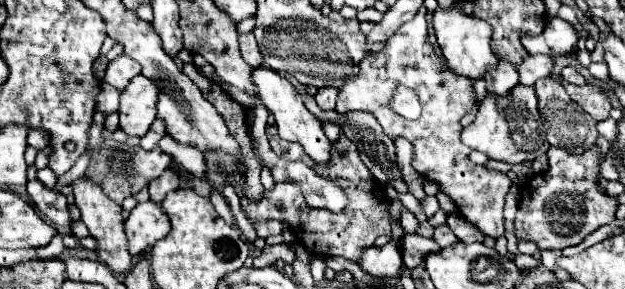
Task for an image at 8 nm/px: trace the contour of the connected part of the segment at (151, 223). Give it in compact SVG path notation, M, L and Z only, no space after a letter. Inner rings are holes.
M140 202L124 222L126 238L128 238L128 252L130 256L142 256L148 248L152 248L158 240L168 236L170 224L168 218L162 214L160 204L154 202Z

